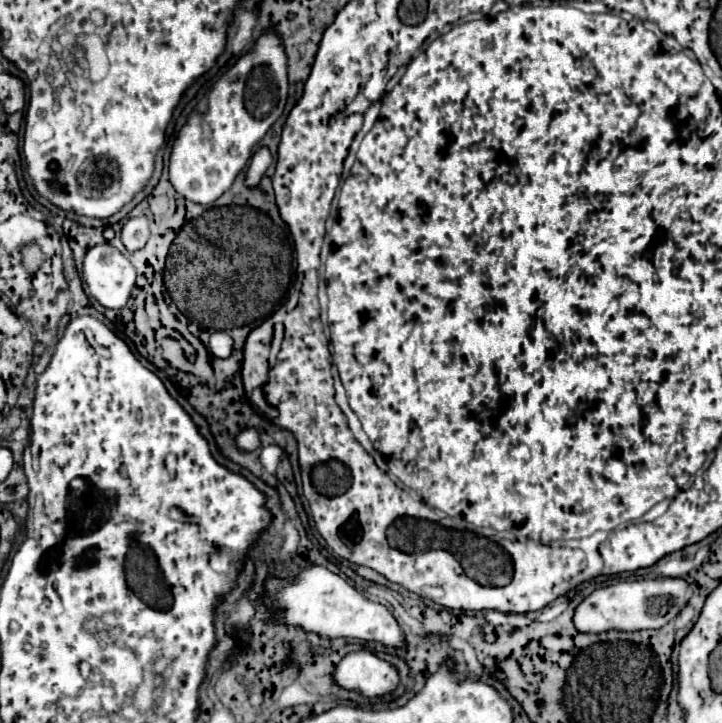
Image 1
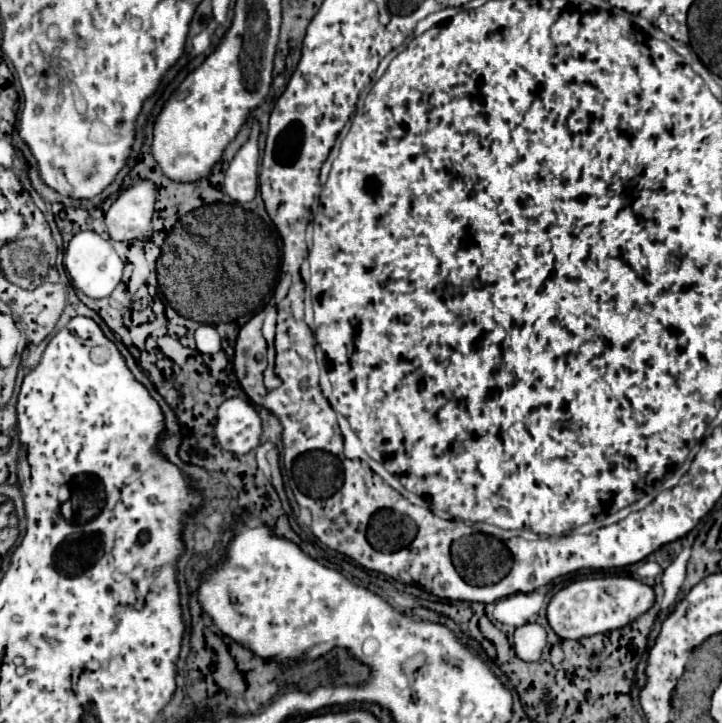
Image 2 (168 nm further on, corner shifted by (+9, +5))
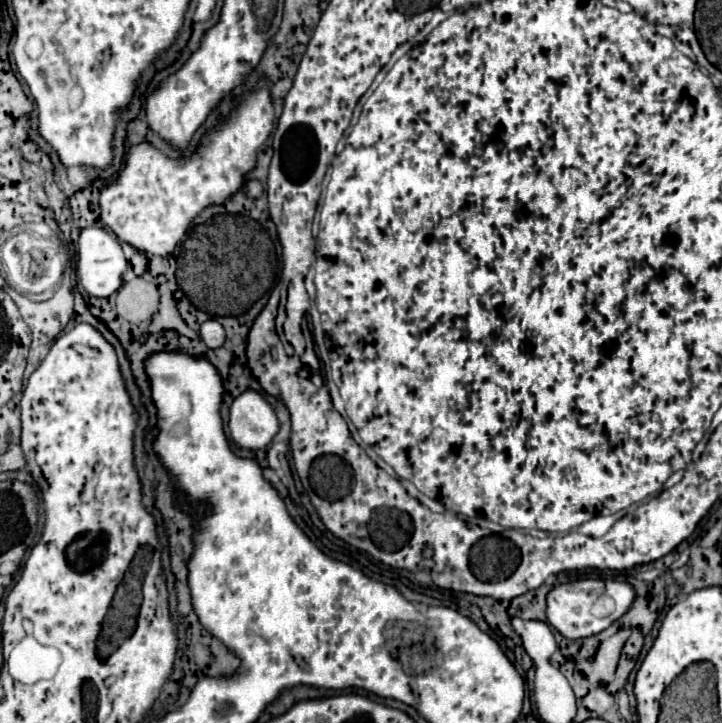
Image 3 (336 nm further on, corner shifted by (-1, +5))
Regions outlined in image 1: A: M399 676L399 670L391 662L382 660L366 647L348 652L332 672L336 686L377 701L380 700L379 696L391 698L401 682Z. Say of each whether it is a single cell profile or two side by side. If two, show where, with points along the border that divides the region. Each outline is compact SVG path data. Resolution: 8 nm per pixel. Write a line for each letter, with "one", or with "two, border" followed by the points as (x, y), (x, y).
A: one

